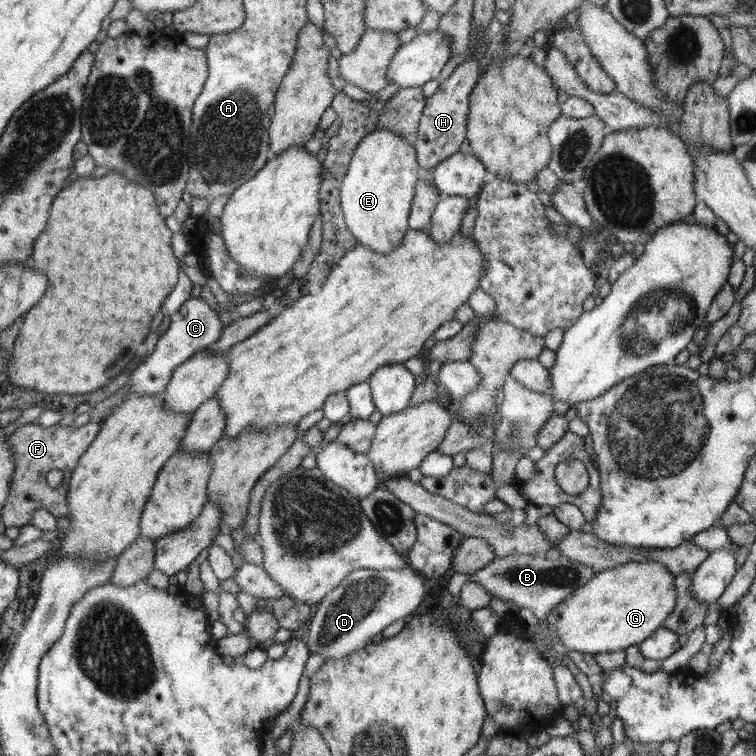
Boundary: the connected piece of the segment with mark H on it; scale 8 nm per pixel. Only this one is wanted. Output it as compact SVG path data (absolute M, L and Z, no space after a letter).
M466 59L448 76L440 79L436 92L426 98L422 111L417 137L415 140L415 154L419 168L434 168L446 158L459 152L460 145L467 135L467 120L469 113L469 96L477 83L480 65L476 59Z

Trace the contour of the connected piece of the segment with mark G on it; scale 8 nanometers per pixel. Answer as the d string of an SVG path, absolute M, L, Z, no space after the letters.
M659 562L614 565L594 576L548 614L547 634L556 635L567 652L597 655L640 645L665 623L676 606L675 576Z

